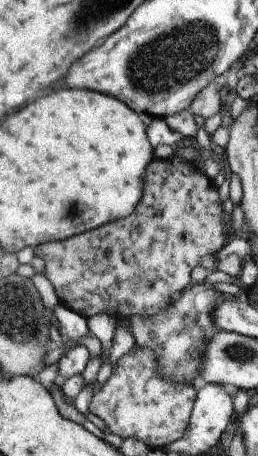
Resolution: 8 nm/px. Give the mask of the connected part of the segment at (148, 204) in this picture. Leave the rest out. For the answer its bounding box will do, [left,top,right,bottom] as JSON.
[33,159,229,321]

